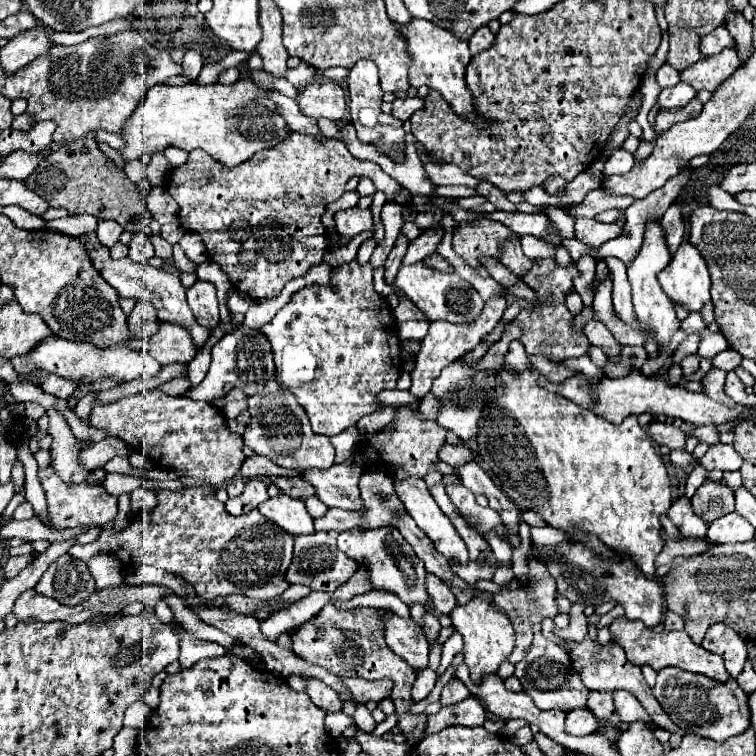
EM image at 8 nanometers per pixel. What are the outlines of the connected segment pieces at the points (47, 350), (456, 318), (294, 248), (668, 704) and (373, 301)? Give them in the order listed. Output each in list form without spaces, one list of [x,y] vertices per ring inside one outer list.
[[[46,337],[40,345],[36,345],[36,349],[32,349],[32,353],[26,355],[18,355],[10,359],[14,369],[18,371],[18,375],[22,373],[32,373],[34,369],[42,369],[48,373],[56,373],[60,377],[66,379],[74,379],[74,381],[82,381],[84,377],[90,377],[92,381],[98,381],[102,377],[114,377],[120,383],[132,381],[136,377],[144,377],[144,375],[158,375],[162,365],[152,359],[148,353],[144,351],[136,351],[130,347],[110,347],[110,349],[98,349],[92,343],[74,343],[62,337]]]
[[[424,263],[414,265],[402,265],[398,271],[394,285],[430,319],[446,319],[450,323],[468,323],[474,321],[480,315],[480,309],[484,307],[484,301],[478,297],[476,289],[468,285],[458,273],[442,273],[438,269],[432,269]]]
[[[290,131],[286,141],[276,147],[256,153],[252,159],[240,163],[238,167],[224,167],[214,161],[208,153],[196,149],[188,155],[188,161],[176,167],[168,181],[168,193],[180,205],[180,223],[186,231],[194,231],[202,237],[208,257],[216,261],[228,275],[234,289],[246,293],[252,299],[276,297],[282,287],[294,279],[302,277],[312,265],[322,263],[324,249],[328,241],[324,239],[324,225],[320,221],[326,205],[336,201],[344,193],[344,185],[350,177],[370,177],[380,191],[386,193],[388,201],[394,199],[400,185],[376,163],[358,161],[352,157],[348,147],[336,139],[316,139],[312,135],[300,135]]]
[[[668,667],[658,671],[658,679],[652,693],[656,701],[662,705],[662,709],[684,733],[696,733],[714,741],[726,741],[728,737],[740,735],[744,729],[750,727],[748,695],[742,691],[736,679],[730,679],[728,683],[718,683],[698,673]]]
[[[338,265],[330,273],[326,285],[308,285],[294,293],[290,303],[284,305],[276,317],[260,327],[268,337],[274,351],[278,383],[292,391],[298,403],[306,409],[312,431],[318,435],[336,435],[356,425],[360,417],[378,409],[378,393],[384,389],[396,389],[396,381],[402,371],[402,359],[398,349],[398,323],[382,295],[372,285],[372,265]]]

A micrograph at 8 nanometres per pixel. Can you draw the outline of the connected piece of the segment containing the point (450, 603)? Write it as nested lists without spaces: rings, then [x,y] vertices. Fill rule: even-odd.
[[[428,573],[428,577],[426,577],[426,591],[428,591],[428,595],[432,597],[432,605],[434,605],[436,611],[448,615],[448,613],[454,609],[454,605],[456,605],[454,593],[448,589],[446,583],[442,583],[442,581],[440,581],[436,575],[432,575],[432,573]]]

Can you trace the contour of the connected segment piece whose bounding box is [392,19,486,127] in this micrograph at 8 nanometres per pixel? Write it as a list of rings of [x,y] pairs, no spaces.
[[[410,19],[408,25],[400,25],[396,21],[392,21],[394,27],[398,29],[398,35],[402,39],[406,39],[408,43],[408,51],[410,51],[410,71],[408,71],[408,81],[412,87],[422,87],[428,85],[430,89],[438,91],[452,107],[452,111],[460,117],[468,117],[468,121],[474,121],[476,125],[486,125],[486,121],[482,117],[478,117],[476,113],[472,113],[472,93],[466,87],[464,81],[464,71],[472,59],[470,49],[468,49],[468,41],[462,41],[458,37],[454,37],[450,31],[440,29],[438,25],[424,21],[424,19]]]

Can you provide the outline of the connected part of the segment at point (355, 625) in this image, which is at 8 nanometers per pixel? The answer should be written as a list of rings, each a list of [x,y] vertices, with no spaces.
[[[328,603],[312,621],[304,623],[296,635],[292,635],[294,643],[294,653],[298,657],[308,659],[310,663],[316,663],[330,673],[346,679],[346,677],[362,677],[362,679],[382,679],[390,677],[394,681],[392,689],[392,701],[396,705],[396,713],[400,717],[400,727],[404,731],[404,737],[408,743],[412,743],[416,737],[424,735],[424,725],[426,725],[426,715],[410,715],[408,709],[412,705],[410,699],[410,689],[414,685],[416,675],[408,667],[402,657],[392,653],[384,641],[384,627],[382,621],[376,613],[376,609],[352,609],[352,611],[338,611],[332,603]]]

